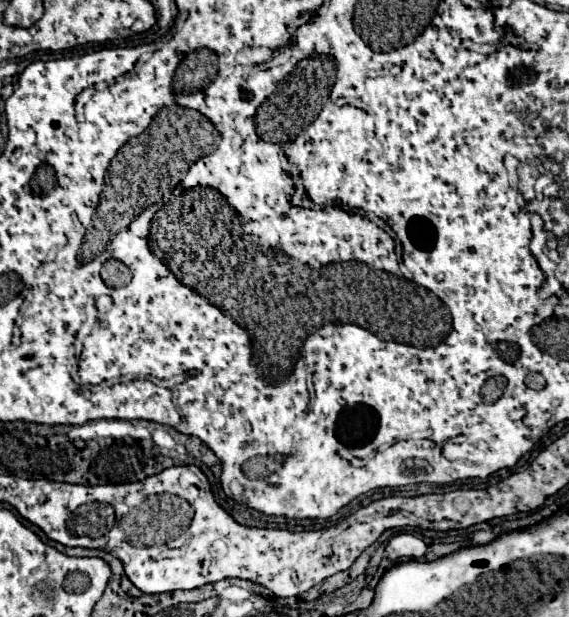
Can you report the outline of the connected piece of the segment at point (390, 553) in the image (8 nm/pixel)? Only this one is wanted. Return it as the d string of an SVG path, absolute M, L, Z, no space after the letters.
M399 533L387 543L385 557L391 561L419 559L425 555L425 551L427 551L427 545L419 537L411 535L411 533Z

